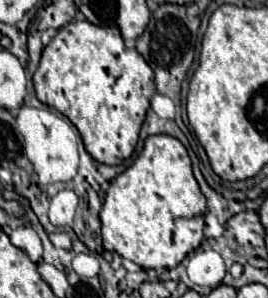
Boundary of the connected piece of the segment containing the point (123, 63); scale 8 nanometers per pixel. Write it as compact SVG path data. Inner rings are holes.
M87 20L69 22L45 46L39 68L33 74L33 84L35 84L37 98L43 104L59 110L63 116L67 116L75 124L89 156L109 166L117 166L133 154L139 140L141 124L149 110L149 100L155 94L153 70L135 48L127 48L123 44L123 38L117 26L101 28Z

